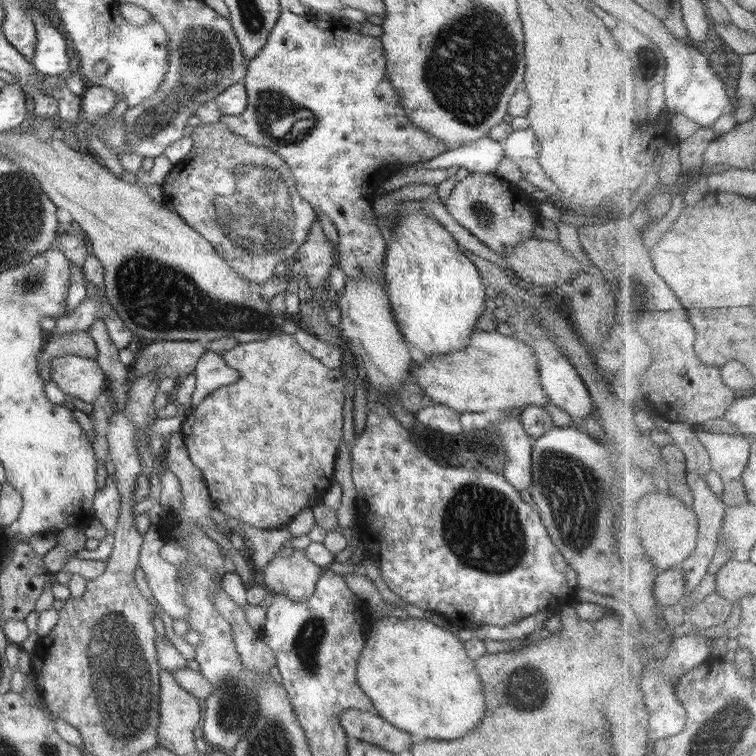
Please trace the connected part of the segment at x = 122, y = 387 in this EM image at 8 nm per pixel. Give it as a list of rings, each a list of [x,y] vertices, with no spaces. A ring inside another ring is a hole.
[[[103,320],[92,323],[92,328],[88,328],[87,332],[96,344],[98,353],[95,361],[107,376],[107,389],[111,390],[114,396],[116,408],[122,409],[129,397],[130,370],[118,358],[119,350],[112,344]]]

